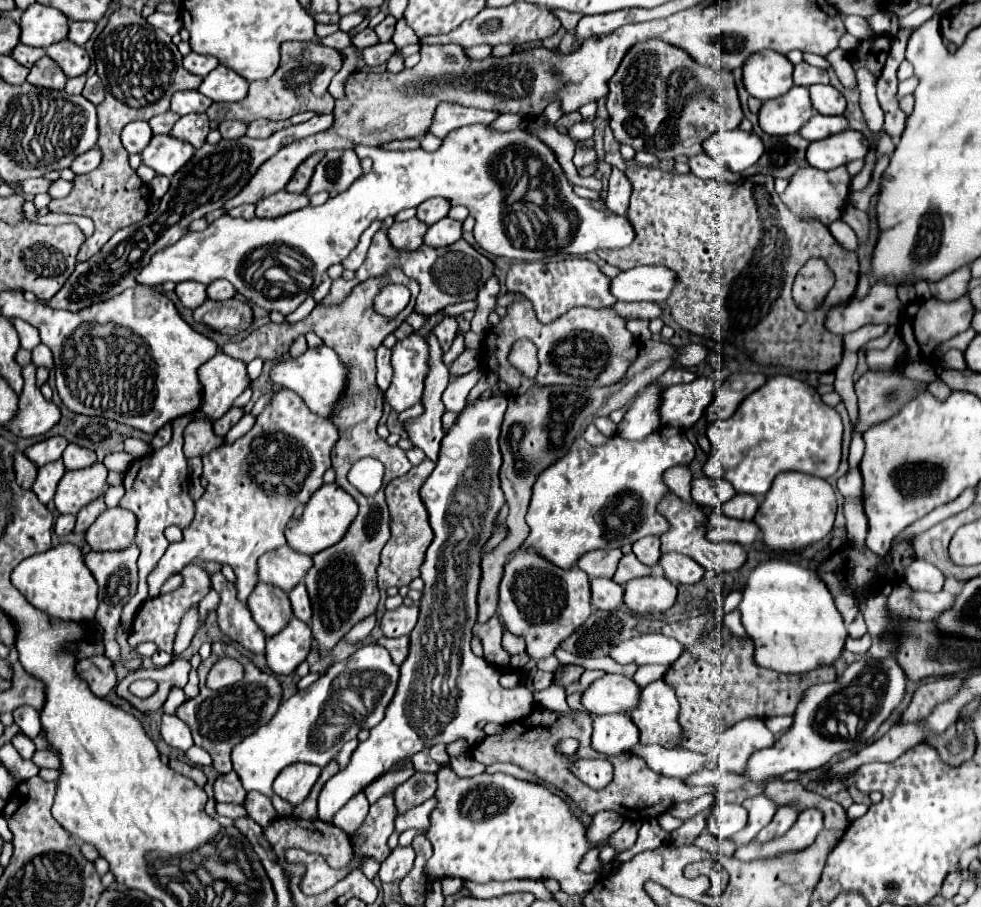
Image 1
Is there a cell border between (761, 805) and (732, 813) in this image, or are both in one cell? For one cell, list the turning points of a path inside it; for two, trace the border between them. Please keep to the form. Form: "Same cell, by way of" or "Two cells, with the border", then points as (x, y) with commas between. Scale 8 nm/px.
Two cells, with the border (731, 839), (734, 835), (738, 835), (740, 831), (743, 831), (743, 828), (747, 827), (748, 812), (742, 804)

